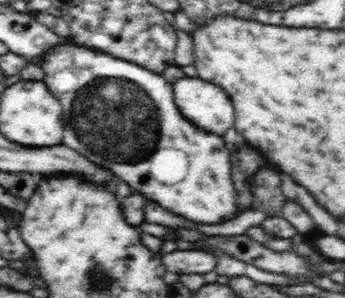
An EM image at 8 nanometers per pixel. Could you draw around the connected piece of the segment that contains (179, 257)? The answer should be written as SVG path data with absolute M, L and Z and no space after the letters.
M180 250L168 252L162 256L164 266L168 272L176 274L203 274L206 277L214 274L216 266L216 257L208 251L202 250Z

